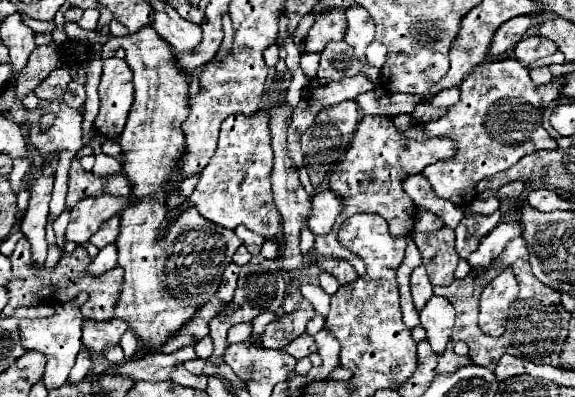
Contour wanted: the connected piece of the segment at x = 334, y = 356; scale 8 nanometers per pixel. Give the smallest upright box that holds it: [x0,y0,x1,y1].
[305,329,340,381]

